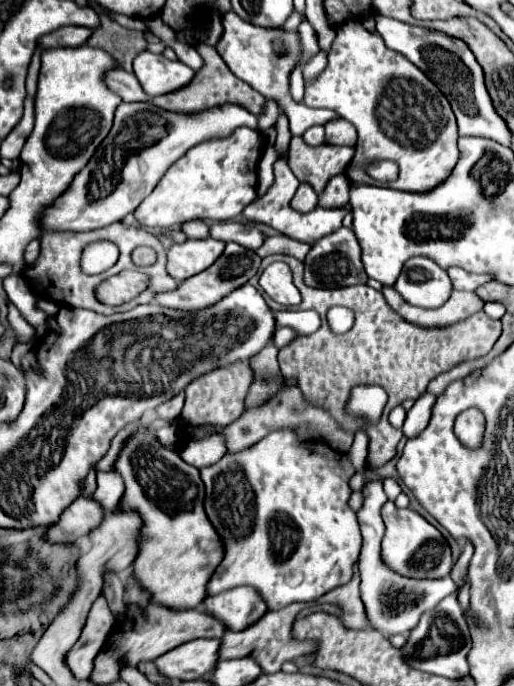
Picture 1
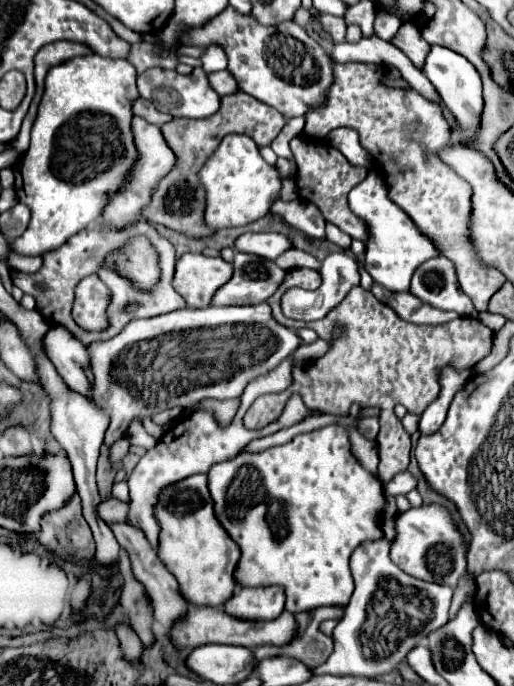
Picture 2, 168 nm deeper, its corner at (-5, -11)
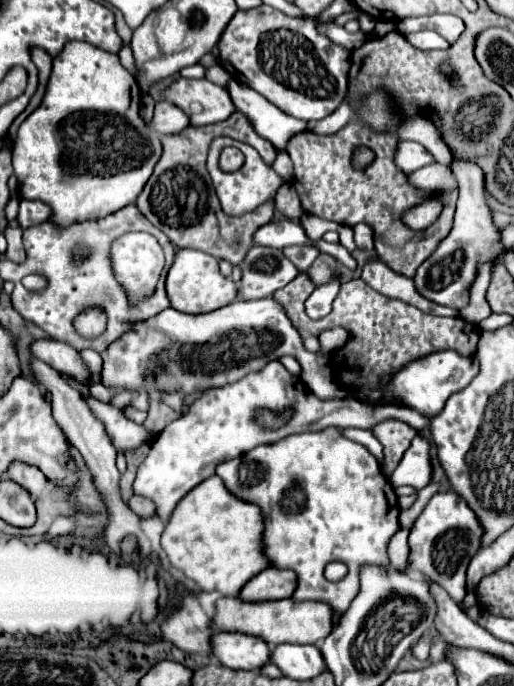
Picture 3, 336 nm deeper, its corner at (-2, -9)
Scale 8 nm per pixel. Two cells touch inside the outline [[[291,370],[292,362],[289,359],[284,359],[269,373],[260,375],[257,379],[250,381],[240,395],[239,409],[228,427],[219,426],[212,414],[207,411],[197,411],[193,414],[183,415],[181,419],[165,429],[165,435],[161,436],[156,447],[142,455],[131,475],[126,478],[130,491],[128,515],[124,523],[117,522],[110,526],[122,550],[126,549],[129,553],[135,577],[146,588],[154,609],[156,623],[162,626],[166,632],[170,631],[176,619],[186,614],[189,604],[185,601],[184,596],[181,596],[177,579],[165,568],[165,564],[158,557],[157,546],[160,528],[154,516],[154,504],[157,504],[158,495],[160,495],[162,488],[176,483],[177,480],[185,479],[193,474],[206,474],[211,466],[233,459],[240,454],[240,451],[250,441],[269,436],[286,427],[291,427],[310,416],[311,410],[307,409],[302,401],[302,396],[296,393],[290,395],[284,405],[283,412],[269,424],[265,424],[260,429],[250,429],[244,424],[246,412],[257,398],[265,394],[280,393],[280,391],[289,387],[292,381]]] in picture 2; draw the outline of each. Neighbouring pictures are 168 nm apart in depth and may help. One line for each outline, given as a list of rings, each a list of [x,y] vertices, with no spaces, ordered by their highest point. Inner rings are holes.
[[[284,359],[269,373],[260,375],[257,379],[250,381],[240,395],[239,409],[228,427],[219,426],[212,414],[207,411],[197,411],[193,414],[183,415],[181,419],[165,429],[165,435],[161,436],[156,447],[142,455],[131,475],[126,478],[130,491],[130,502],[128,503],[128,515],[124,522],[129,524],[130,527],[136,527],[137,530],[140,530],[147,538],[147,542],[151,544],[151,548],[157,549],[158,546],[160,528],[154,516],[154,504],[157,504],[158,495],[160,495],[162,488],[193,474],[206,474],[211,466],[238,456],[250,441],[291,427],[311,415],[311,410],[307,409],[302,401],[302,396],[296,393],[290,395],[284,405],[283,412],[269,424],[265,424],[260,429],[250,429],[244,424],[246,412],[257,398],[265,394],[280,393],[280,391],[289,387],[292,381],[291,370],[292,362],[289,359]]]
[[[117,522],[110,526],[122,550],[126,549],[129,553],[132,571],[135,577],[146,588],[154,609],[156,623],[162,626],[166,632],[169,632],[171,627],[173,627],[173,622],[182,615],[185,615],[189,606],[184,596],[181,596],[177,579],[165,568],[165,564],[158,557],[157,549],[151,548],[151,544],[147,542],[147,538],[140,530],[137,530],[136,527],[130,527],[125,522]]]

